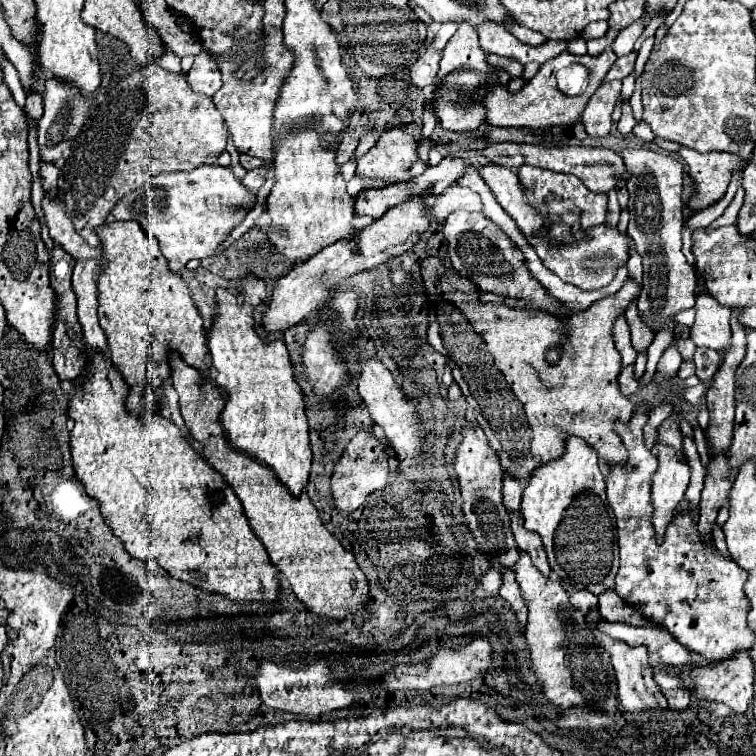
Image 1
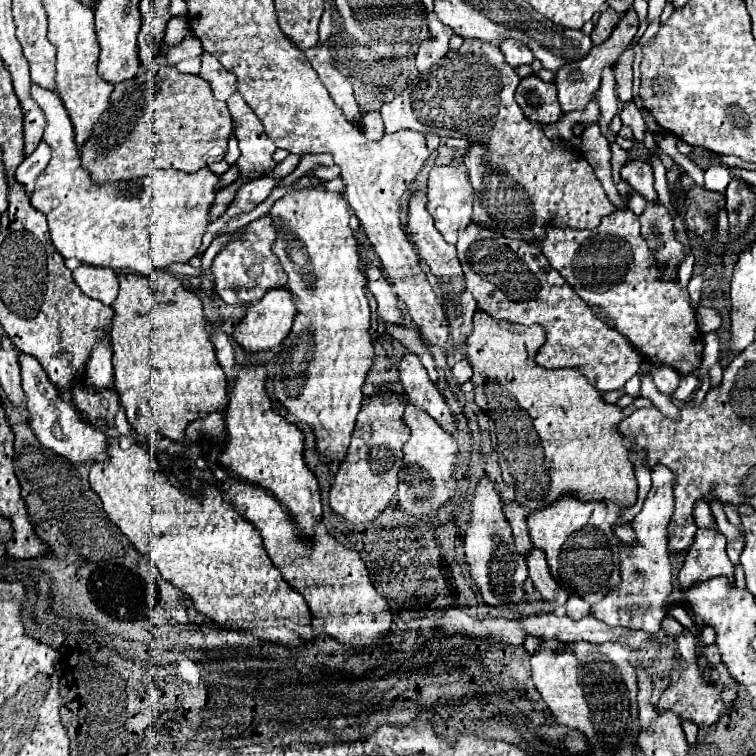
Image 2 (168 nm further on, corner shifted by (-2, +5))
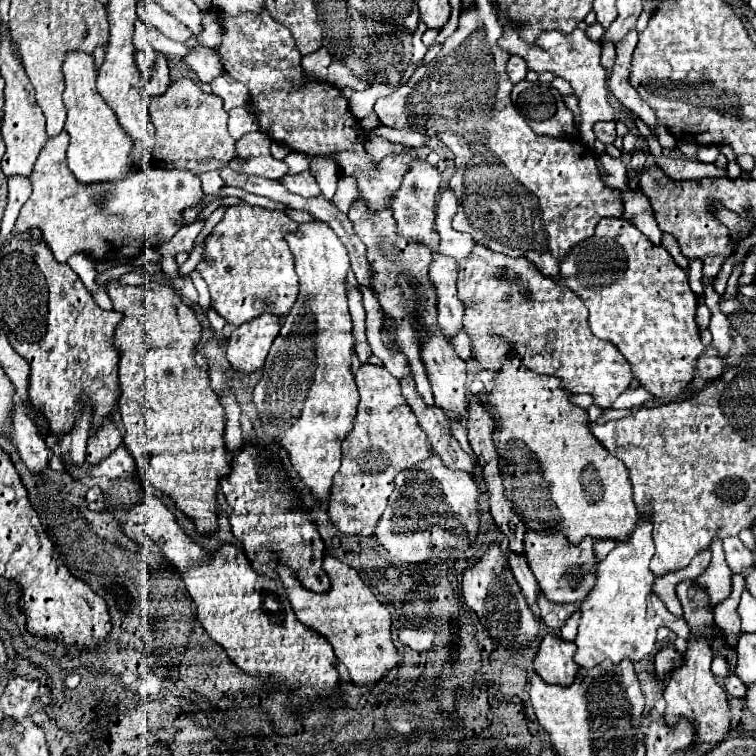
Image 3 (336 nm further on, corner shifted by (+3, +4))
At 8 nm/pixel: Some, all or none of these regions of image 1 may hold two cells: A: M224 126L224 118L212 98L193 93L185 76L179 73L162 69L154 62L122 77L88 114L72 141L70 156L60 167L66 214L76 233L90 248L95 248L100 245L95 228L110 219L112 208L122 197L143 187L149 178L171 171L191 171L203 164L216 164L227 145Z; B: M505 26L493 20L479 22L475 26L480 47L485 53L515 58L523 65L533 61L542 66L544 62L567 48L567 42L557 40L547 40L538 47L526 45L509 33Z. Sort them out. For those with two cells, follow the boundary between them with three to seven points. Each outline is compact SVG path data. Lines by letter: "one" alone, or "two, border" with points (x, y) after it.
A: one
B: one

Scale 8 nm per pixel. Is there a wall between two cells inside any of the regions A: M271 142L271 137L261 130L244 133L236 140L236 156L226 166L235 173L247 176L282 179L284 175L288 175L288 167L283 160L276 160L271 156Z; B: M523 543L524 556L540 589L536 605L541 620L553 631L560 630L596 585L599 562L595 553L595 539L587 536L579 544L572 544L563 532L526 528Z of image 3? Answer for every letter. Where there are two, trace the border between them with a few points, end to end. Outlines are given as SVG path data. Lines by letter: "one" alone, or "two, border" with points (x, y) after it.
A: one
B: two, border (541, 591), (548, 600), (553, 600), (556, 603), (570, 602), (578, 605)

